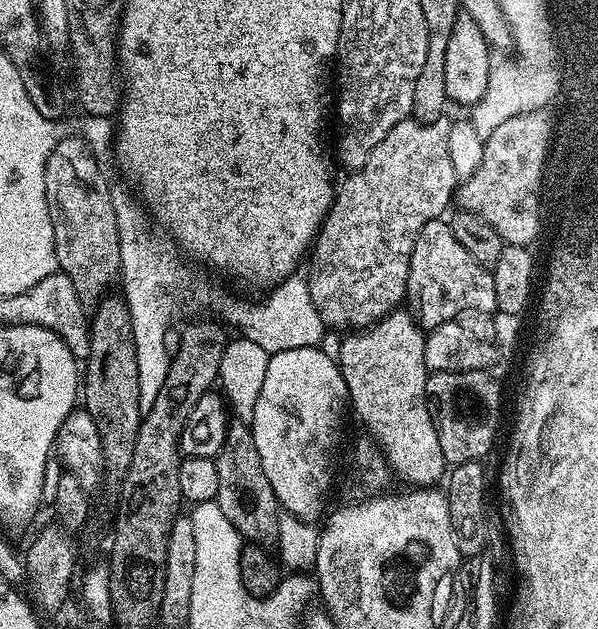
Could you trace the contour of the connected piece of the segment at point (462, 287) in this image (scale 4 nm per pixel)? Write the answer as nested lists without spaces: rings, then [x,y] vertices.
[[[441,218],[427,222],[427,226],[423,226],[423,230],[419,230],[415,238],[405,300],[408,311],[422,330],[443,326],[449,320],[456,320],[459,314],[467,310],[490,314],[497,312],[492,271],[479,266],[479,262],[475,262],[475,258],[471,258],[471,254],[467,254],[463,246],[459,246],[448,223]]]

